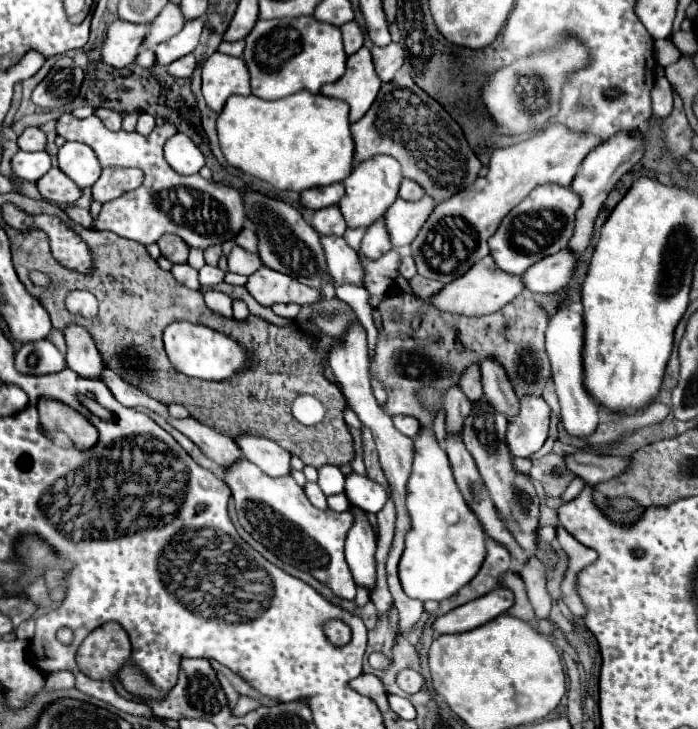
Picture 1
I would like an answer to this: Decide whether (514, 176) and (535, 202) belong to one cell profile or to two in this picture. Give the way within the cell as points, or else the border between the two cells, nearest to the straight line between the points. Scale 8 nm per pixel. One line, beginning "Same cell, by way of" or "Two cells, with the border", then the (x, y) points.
Two cells, with the border (490, 255), (488, 241), (497, 231), (501, 220), (521, 200), (527, 198), (537, 186), (558, 184), (559, 186), (570, 187)

